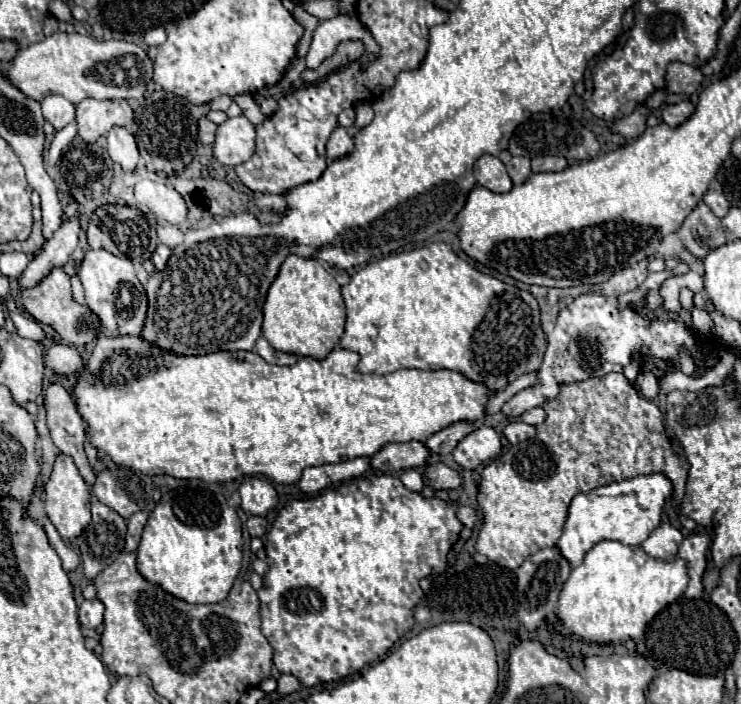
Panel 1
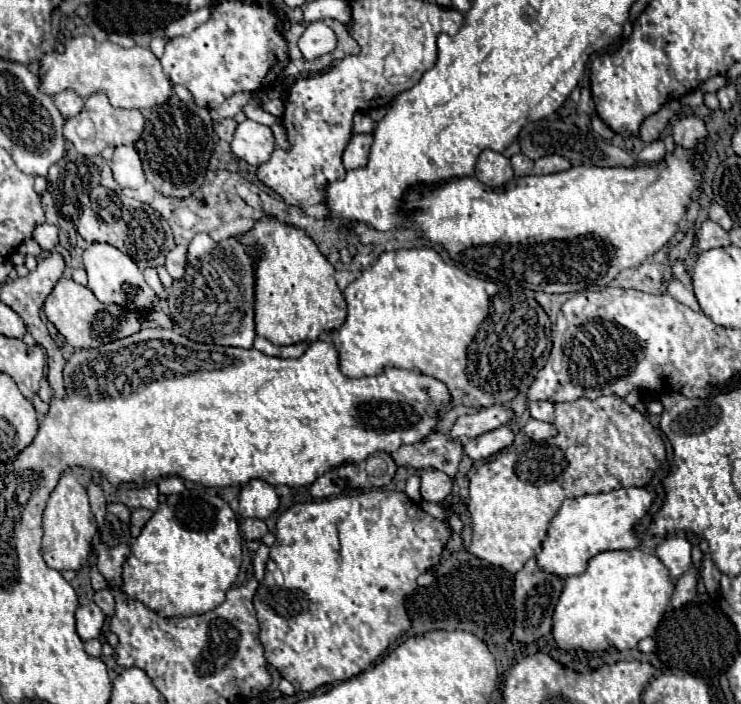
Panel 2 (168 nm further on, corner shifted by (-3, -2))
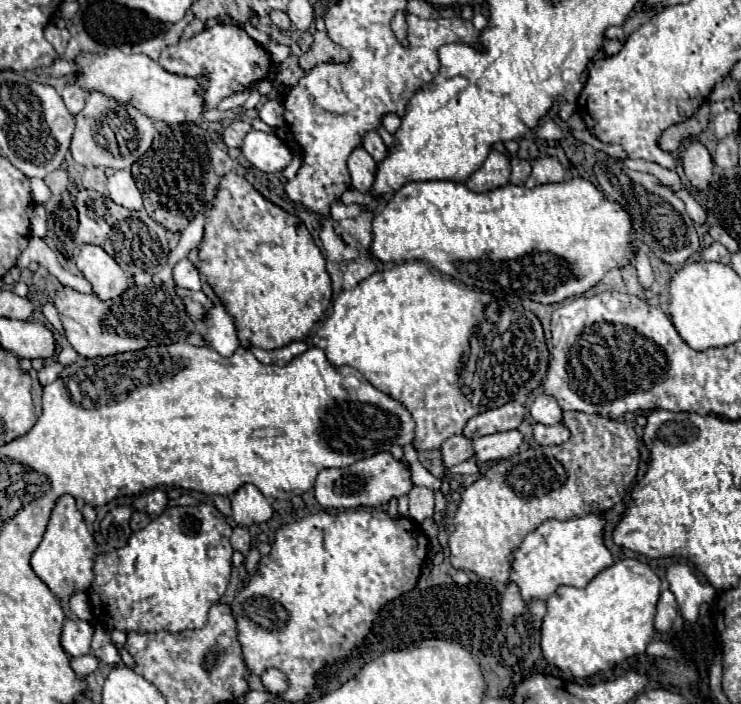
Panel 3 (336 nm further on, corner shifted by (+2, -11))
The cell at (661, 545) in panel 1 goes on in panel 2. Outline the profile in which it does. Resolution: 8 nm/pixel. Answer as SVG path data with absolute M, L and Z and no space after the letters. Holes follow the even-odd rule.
M683 536L663 540L657 546L655 554L665 564L673 580L677 580L681 574L685 574L691 568L691 544Z

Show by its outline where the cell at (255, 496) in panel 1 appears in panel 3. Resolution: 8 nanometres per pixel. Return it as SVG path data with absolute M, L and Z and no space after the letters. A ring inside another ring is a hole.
M244 485L236 491L232 499L234 521L240 525L264 523L272 517L272 507L256 485Z

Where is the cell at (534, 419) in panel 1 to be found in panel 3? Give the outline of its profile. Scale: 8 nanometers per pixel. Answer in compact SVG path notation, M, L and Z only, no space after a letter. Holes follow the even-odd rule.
M540 395L530 407L530 417L534 423L556 425L562 421L562 409L558 407L556 399L552 399L550 395Z

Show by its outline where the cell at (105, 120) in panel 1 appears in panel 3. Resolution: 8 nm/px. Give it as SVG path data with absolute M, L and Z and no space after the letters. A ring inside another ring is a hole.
M90 93L86 99L86 107L76 115L76 129L72 135L70 153L80 165L94 167L112 167L124 169L130 167L144 151L148 151L148 143L154 137L152 121L140 111L124 105L116 105L110 99L104 99L100 93Z

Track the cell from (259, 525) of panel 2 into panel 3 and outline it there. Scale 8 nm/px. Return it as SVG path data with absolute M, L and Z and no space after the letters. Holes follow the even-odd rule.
M234 527L234 533L230 537L230 543L236 551L240 551L242 555L248 555L250 551L250 545L252 545L252 539L250 539L250 533L246 527Z

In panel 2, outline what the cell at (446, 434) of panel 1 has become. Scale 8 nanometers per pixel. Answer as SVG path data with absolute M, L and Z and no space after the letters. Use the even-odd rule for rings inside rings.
M489 406L481 408L475 414L463 414L457 418L455 426L451 428L449 436L461 444L467 440L485 434L489 430L495 430L503 424L509 424L513 420L513 410L509 406Z

